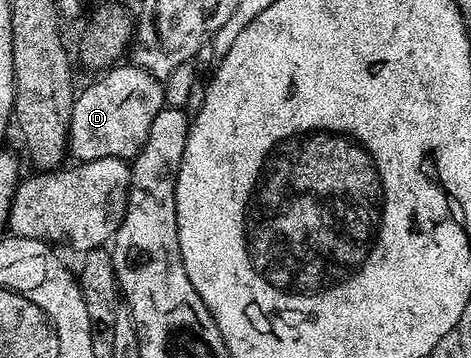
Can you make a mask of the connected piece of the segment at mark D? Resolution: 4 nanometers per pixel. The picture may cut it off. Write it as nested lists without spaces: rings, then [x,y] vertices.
[[[117,65],[109,67],[85,91],[81,90],[74,101],[74,109],[68,134],[68,150],[71,158],[76,161],[85,159],[101,159],[114,157],[115,159],[133,160],[142,149],[146,137],[150,133],[150,125],[154,125],[154,117],[166,105],[164,102],[164,84],[149,71],[135,65]]]

